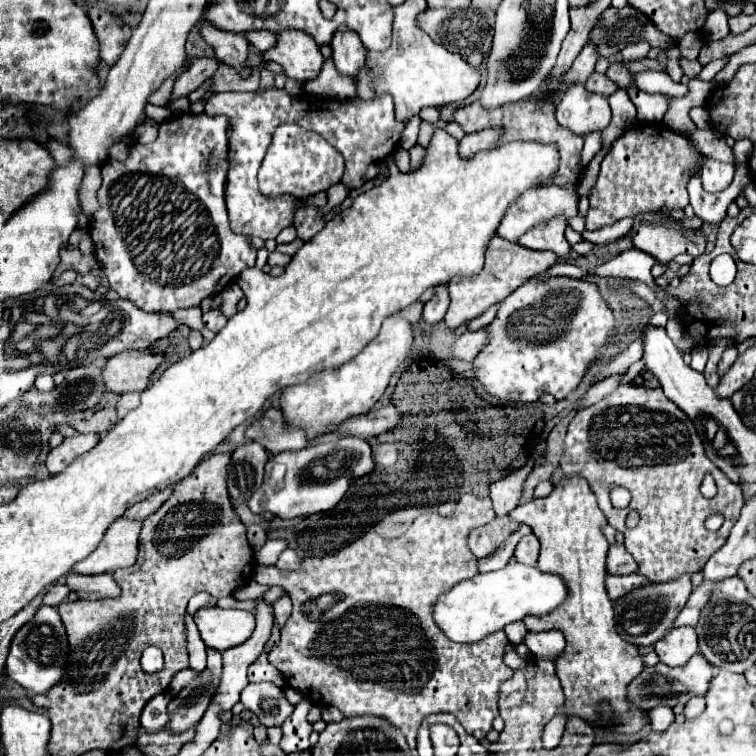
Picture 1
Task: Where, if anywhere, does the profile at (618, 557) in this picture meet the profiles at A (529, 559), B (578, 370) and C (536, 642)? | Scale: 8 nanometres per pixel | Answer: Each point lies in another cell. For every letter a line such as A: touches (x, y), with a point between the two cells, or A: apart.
A: apart
B: apart
C: apart

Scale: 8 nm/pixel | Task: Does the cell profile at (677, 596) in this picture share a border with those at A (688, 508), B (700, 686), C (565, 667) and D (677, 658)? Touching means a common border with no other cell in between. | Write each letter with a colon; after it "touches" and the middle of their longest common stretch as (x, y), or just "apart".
A: touches (672, 579)
B: apart
C: touches (617, 631)
D: touches (663, 636)

